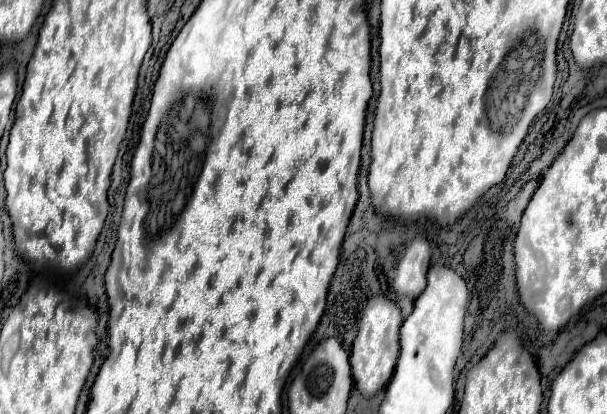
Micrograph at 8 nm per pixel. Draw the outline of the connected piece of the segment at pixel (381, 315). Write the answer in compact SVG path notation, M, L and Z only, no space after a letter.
M373 296L369 298L361 320L359 320L359 330L357 336L353 340L351 346L351 356L349 356L349 364L351 364L351 372L353 372L353 380L355 380L355 388L365 396L371 398L375 392L379 392L391 378L397 356L399 356L399 328L403 324L403 316L401 310L395 302L391 302L385 296Z

